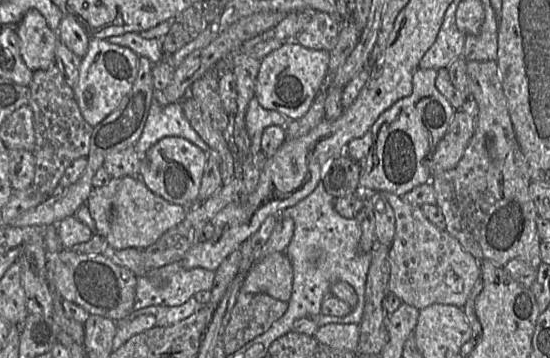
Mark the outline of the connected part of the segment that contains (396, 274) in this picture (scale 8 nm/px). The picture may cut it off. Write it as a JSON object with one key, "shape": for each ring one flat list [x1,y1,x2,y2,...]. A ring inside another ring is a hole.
{"shape":[[395,194,385,195,395,214,395,234,389,249,389,293,418,310,434,303,463,308,481,275,480,260,464,250,445,229,432,224,420,206,404,202]]}

